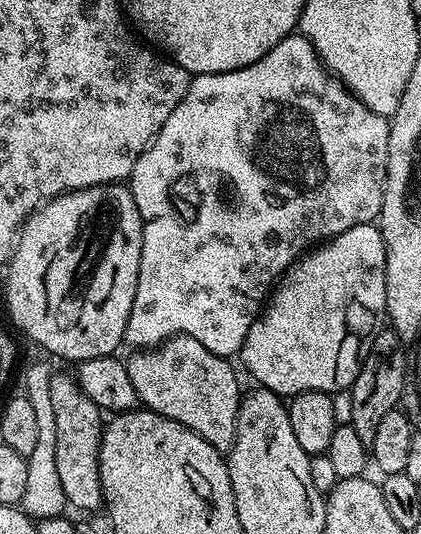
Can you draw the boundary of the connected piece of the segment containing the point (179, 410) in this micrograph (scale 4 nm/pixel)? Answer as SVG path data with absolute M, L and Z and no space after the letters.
M174 335L159 346L139 349L125 366L139 403L148 411L169 417L205 437L220 453L230 452L237 433L239 379L222 355L201 345L192 335Z

